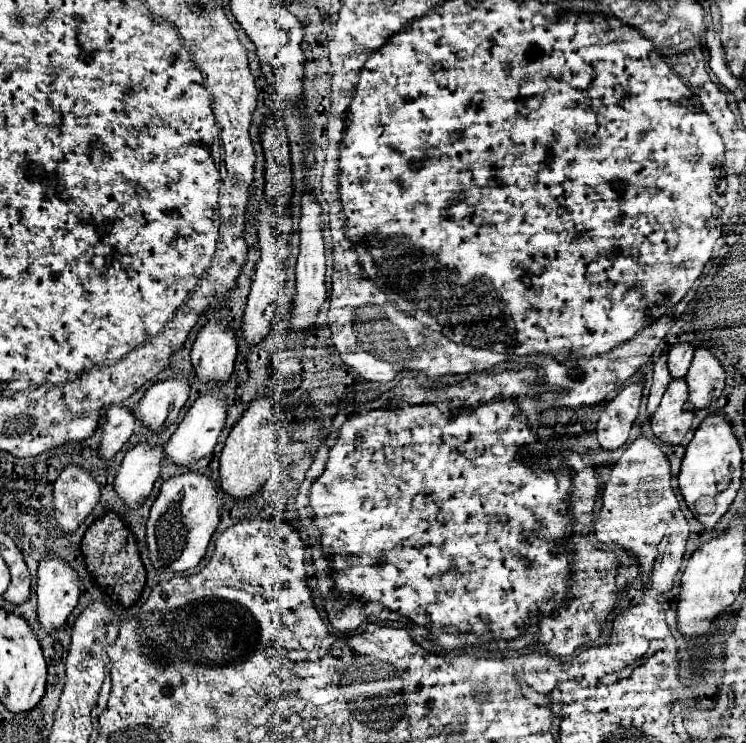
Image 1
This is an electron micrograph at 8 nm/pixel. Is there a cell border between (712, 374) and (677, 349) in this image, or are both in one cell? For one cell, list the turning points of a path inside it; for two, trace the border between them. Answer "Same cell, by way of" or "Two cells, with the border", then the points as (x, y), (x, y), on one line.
Two cells, with the border (685, 379), (686, 374), (690, 369), (690, 364), (692, 363), (694, 357), (695, 348)

